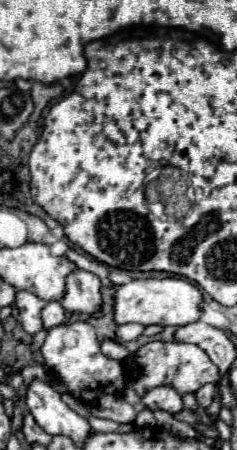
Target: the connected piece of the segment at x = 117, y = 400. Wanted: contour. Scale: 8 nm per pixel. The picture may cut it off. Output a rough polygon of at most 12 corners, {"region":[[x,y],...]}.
{"region":[[103,395],[91,407],[95,417],[133,423],[135,409],[123,395]]}

